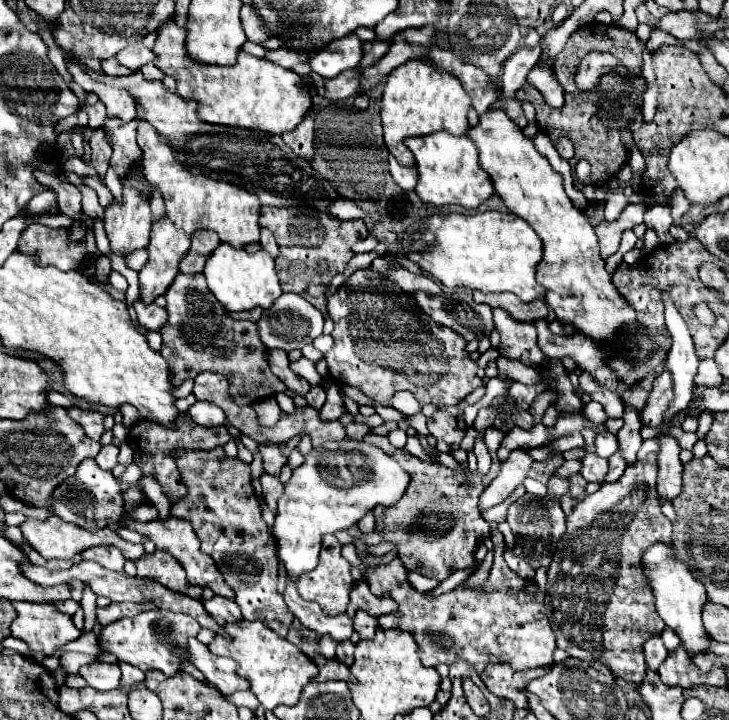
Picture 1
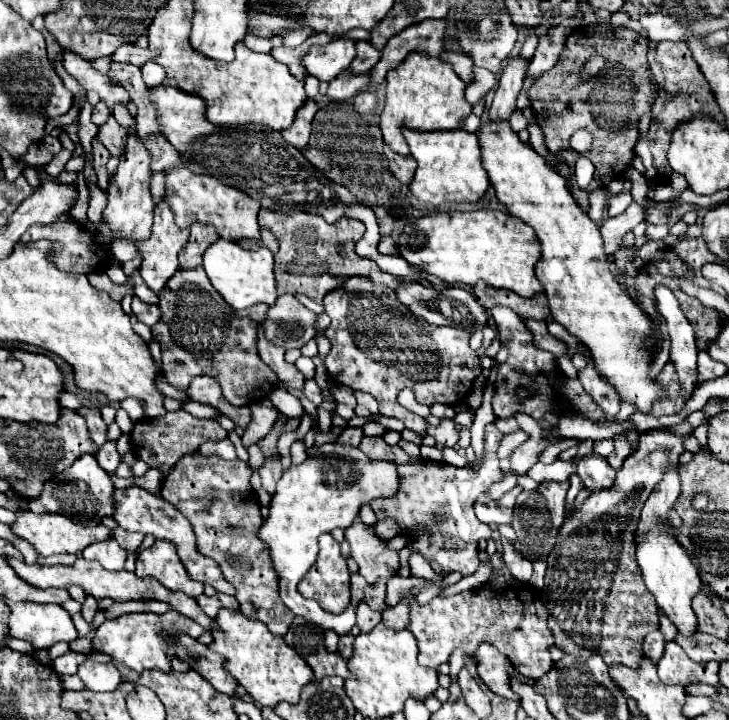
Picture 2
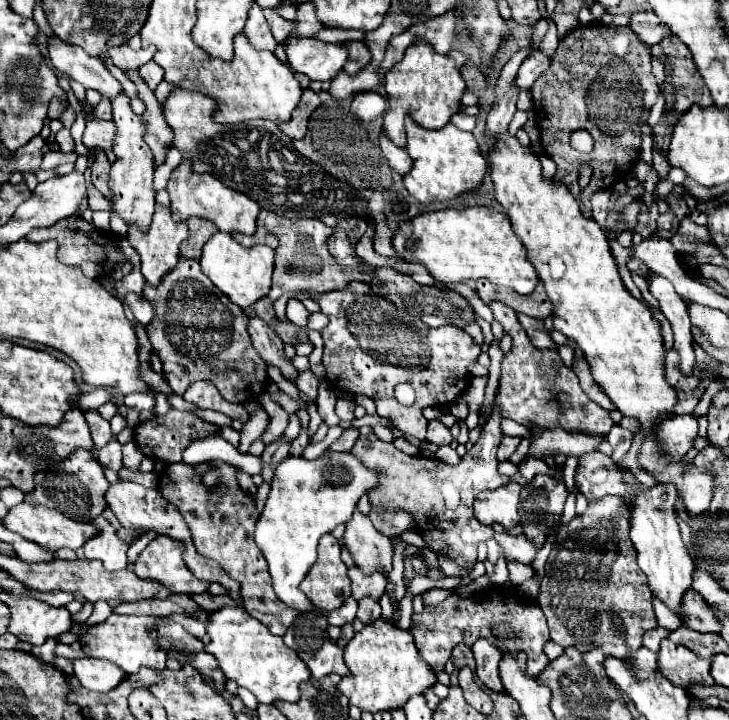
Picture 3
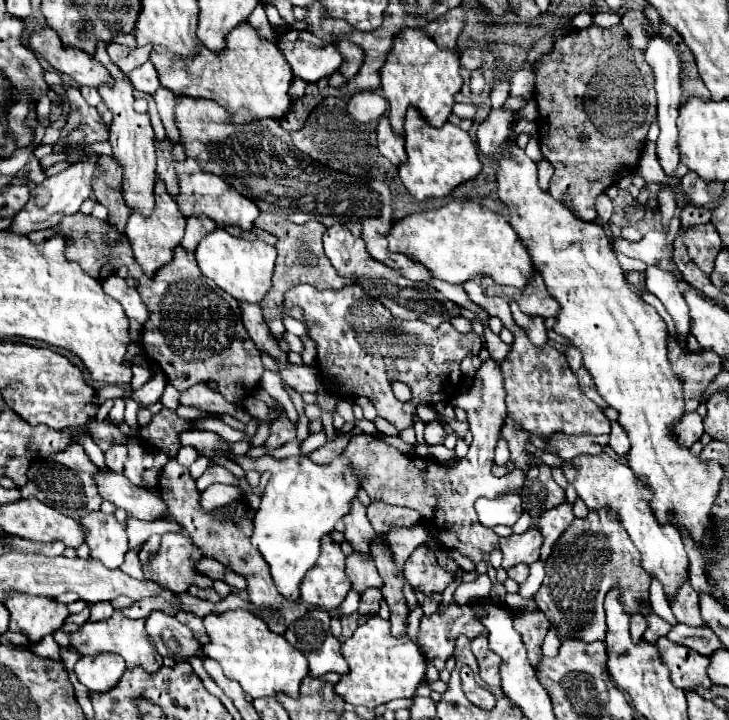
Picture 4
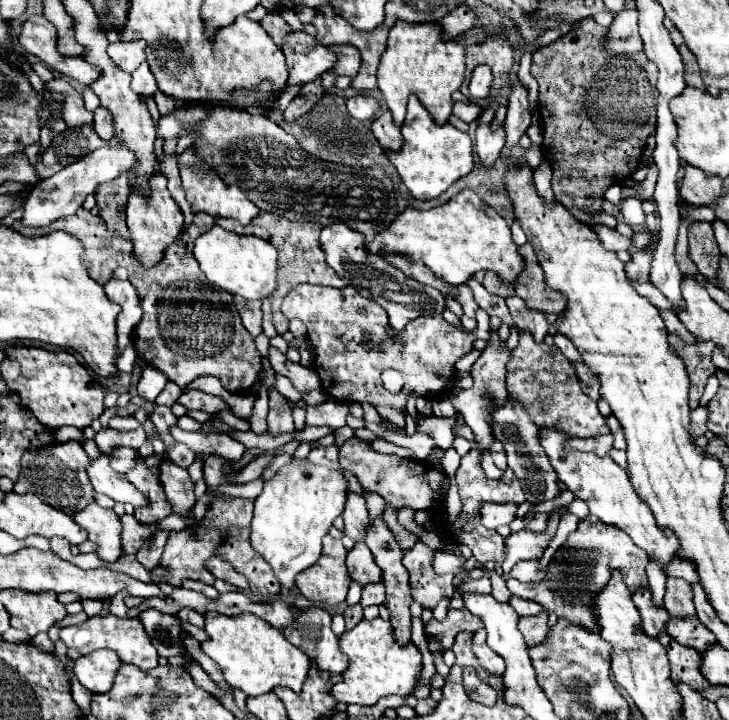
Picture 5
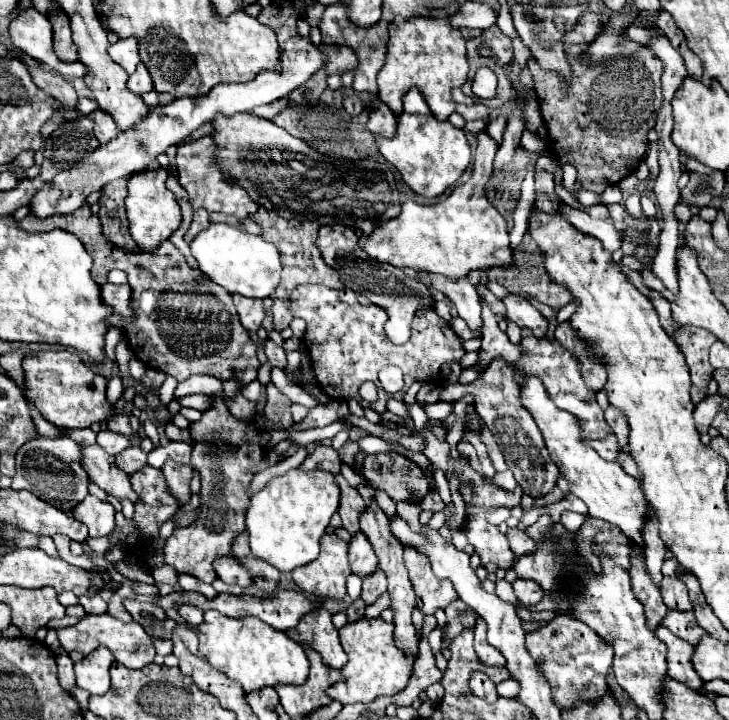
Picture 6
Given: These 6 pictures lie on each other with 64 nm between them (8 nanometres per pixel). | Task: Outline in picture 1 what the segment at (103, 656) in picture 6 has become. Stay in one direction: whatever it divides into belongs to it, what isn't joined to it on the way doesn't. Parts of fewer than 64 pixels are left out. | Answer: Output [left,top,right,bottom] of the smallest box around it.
[80,662,120,692]

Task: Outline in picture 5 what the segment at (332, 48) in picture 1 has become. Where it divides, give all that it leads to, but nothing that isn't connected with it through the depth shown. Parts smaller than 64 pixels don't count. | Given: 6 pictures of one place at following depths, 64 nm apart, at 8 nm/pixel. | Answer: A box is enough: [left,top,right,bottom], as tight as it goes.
[282,32,336,90]

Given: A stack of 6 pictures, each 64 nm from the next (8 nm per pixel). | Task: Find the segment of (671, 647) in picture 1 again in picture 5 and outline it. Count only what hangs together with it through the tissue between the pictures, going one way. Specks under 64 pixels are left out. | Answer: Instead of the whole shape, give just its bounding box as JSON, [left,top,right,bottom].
[646,560,666,606]

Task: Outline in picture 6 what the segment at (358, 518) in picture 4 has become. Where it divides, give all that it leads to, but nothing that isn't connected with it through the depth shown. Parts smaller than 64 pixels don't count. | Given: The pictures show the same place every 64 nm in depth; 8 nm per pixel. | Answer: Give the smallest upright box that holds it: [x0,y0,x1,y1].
[336,472,366,534]

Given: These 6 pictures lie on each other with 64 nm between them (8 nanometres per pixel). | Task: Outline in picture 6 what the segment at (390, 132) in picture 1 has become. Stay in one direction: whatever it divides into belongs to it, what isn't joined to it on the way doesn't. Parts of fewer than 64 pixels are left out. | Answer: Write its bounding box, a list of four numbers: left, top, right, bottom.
[378,16,468,120]

